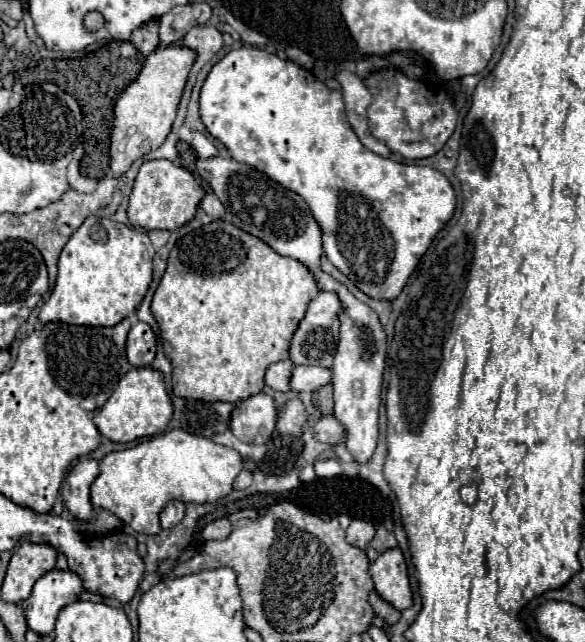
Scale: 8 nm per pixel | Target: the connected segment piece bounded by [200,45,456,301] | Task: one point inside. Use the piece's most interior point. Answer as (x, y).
(270, 113)

